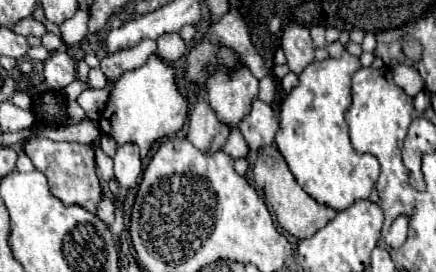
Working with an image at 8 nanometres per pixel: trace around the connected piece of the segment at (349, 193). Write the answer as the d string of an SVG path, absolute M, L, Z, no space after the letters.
M348 50L342 52L340 58L326 58L322 62L308 64L300 78L300 84L284 98L280 106L280 130L276 134L276 146L282 152L286 164L290 166L296 182L320 204L326 204L334 210L344 210L358 198L368 198L372 192L372 184L376 184L376 178L380 174L380 164L372 154L358 154L348 136L348 124L346 124L346 108L350 102L350 86L352 86L352 74L360 70L360 58L352 56Z

